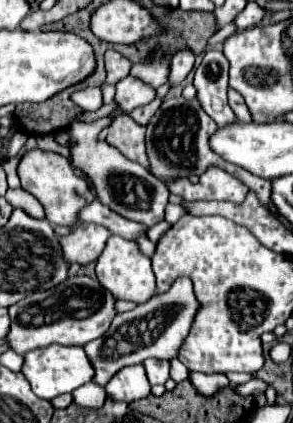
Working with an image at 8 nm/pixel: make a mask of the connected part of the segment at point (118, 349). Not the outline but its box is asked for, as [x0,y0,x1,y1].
[85,278,199,386]

